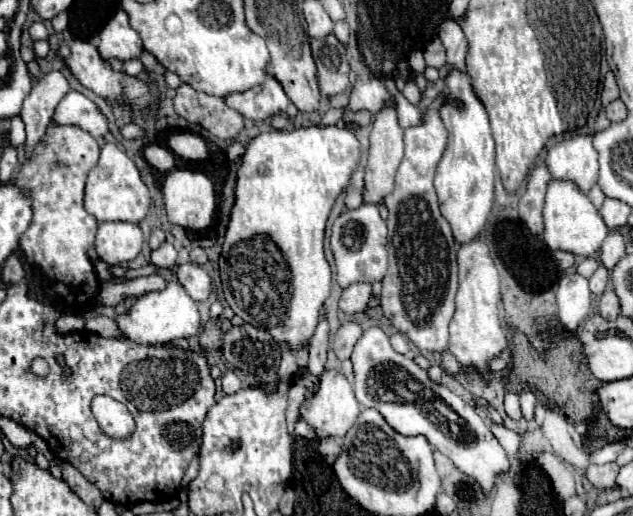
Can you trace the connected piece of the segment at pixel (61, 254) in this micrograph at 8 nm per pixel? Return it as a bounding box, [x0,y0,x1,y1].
[17,120,99,298]

